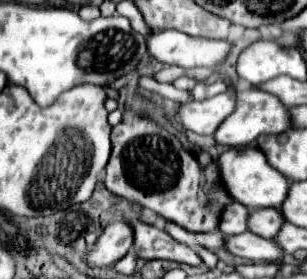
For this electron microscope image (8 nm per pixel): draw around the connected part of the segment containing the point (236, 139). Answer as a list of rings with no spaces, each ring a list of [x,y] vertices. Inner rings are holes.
[[[237,88],[235,94],[237,94],[235,112],[231,116],[227,116],[225,122],[213,134],[217,144],[243,148],[243,146],[253,144],[257,140],[257,136],[261,136],[261,134],[281,134],[287,128],[291,128],[289,112],[275,96],[271,96],[267,92],[261,92],[261,90],[253,90],[253,88]]]

